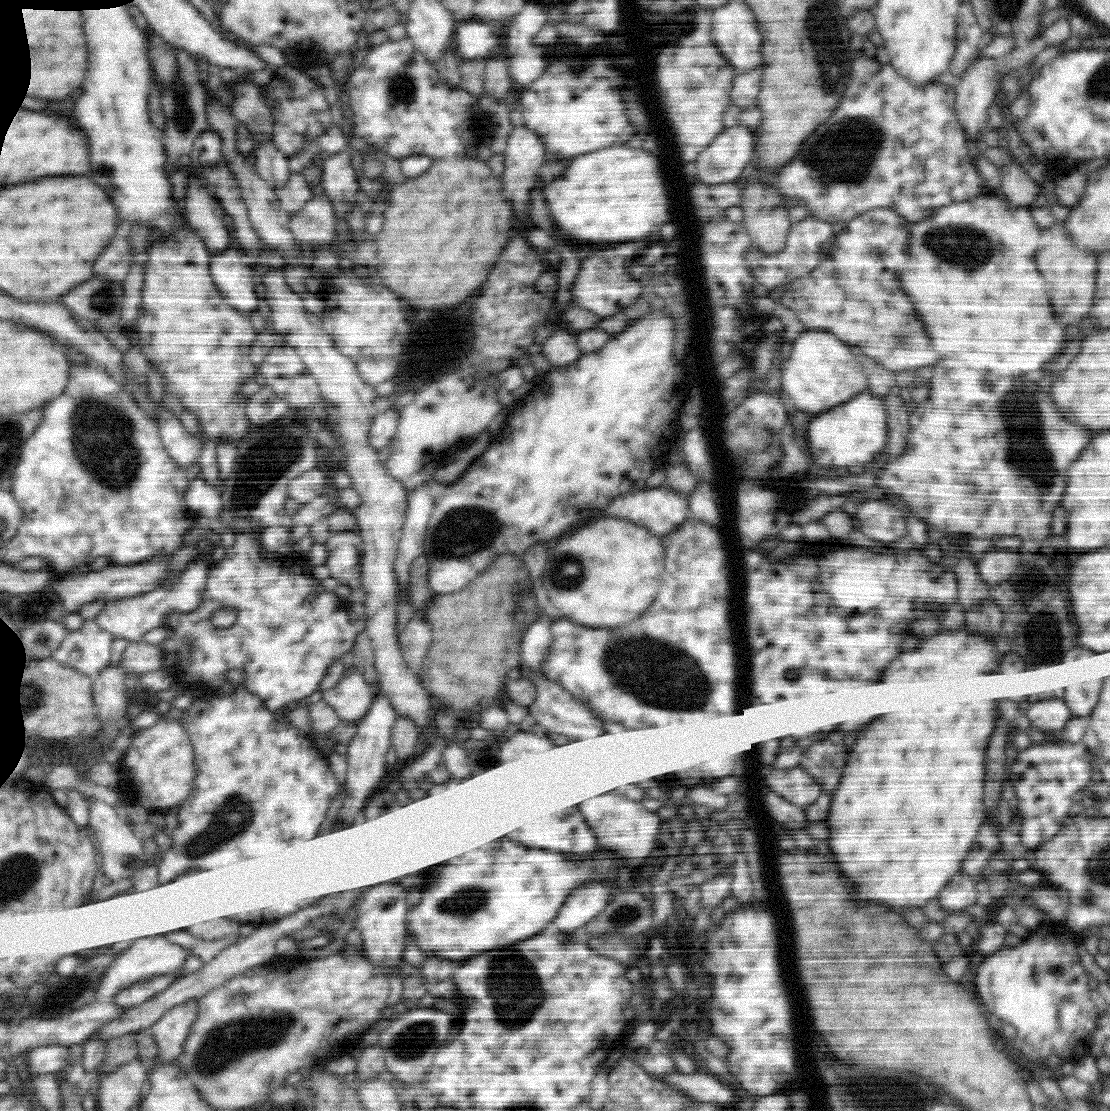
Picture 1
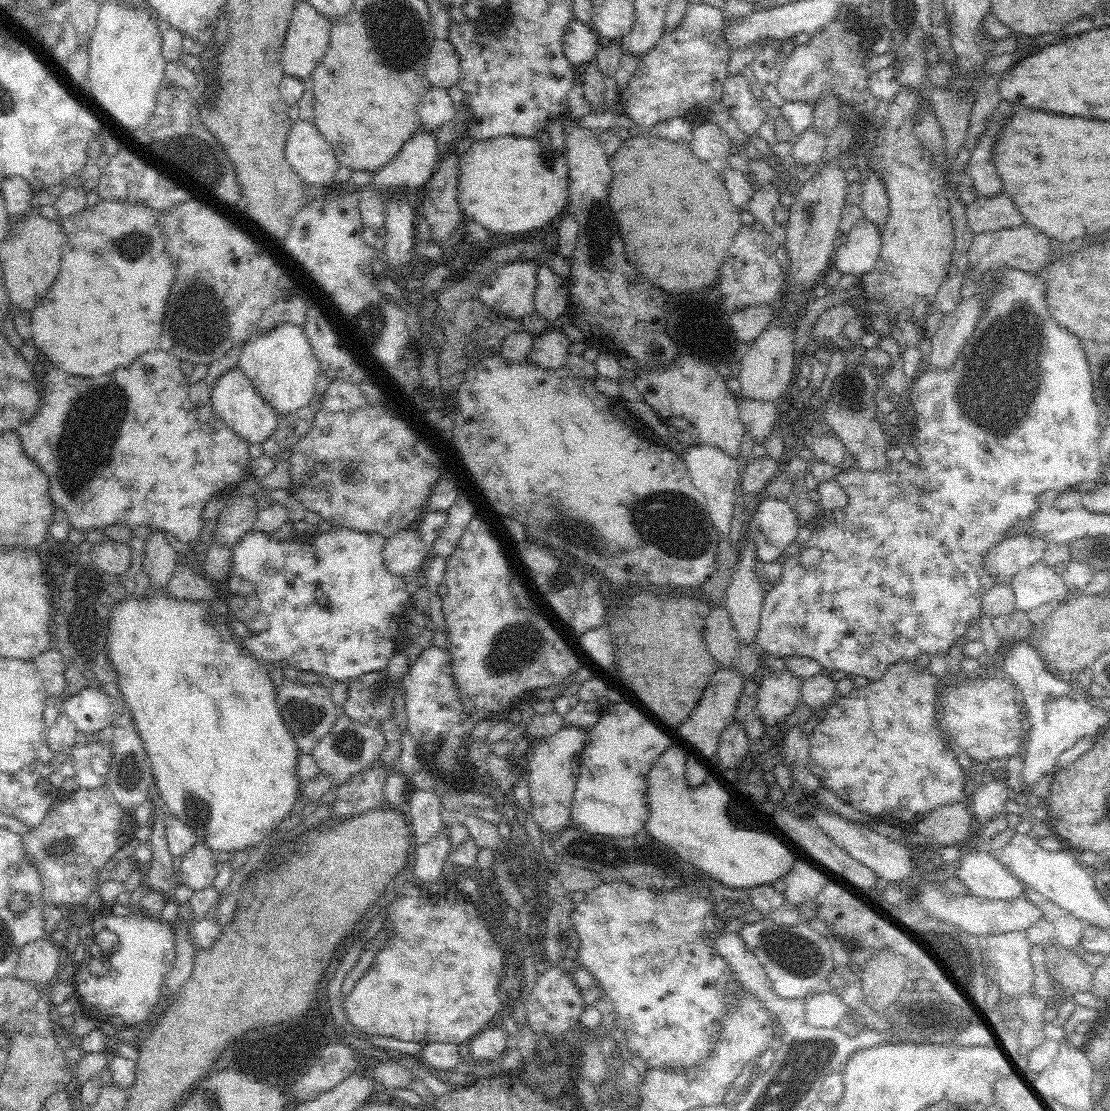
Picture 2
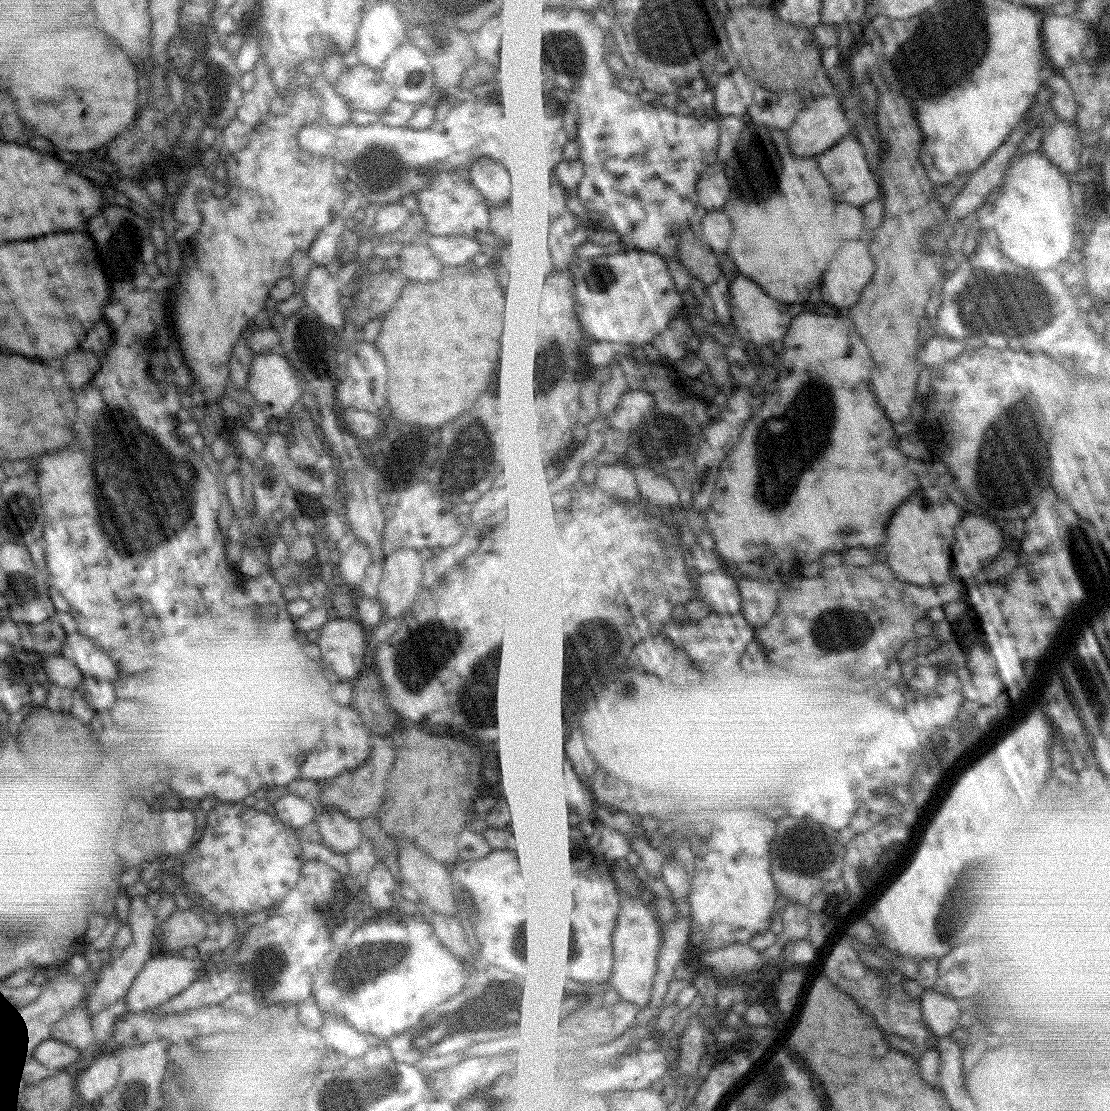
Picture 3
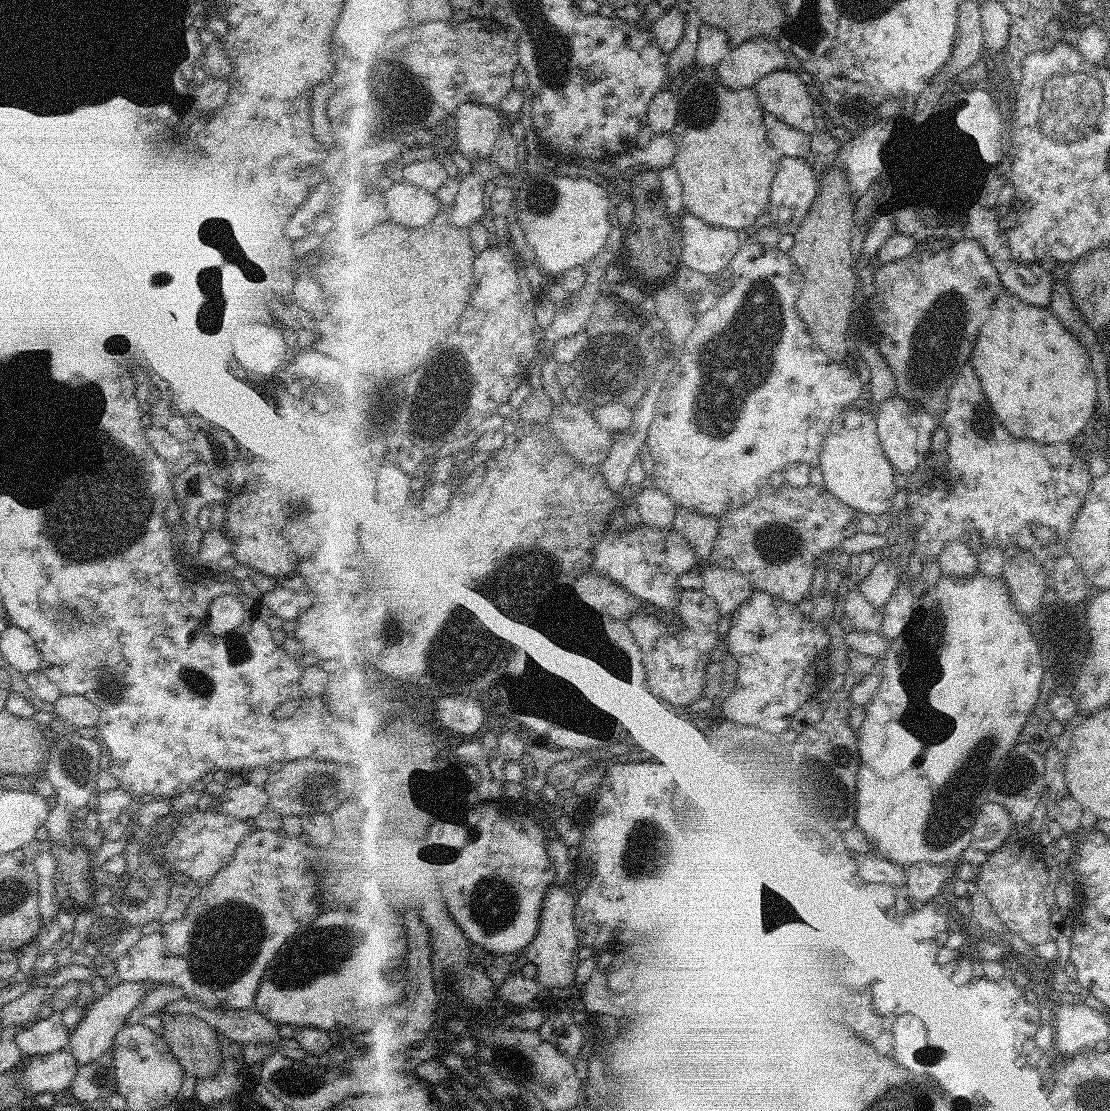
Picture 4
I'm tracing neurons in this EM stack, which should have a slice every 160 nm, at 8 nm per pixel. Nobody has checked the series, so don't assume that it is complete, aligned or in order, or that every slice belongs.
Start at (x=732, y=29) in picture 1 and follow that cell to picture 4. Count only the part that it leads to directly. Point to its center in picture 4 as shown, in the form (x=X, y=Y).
(x=784, y=96)

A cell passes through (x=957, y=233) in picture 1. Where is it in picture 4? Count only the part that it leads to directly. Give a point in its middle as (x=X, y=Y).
(x=1039, y=380)

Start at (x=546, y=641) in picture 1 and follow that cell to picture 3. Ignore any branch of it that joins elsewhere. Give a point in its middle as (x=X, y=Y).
(x=569, y=787)

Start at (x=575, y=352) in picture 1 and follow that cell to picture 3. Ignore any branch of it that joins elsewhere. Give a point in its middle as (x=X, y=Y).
(x=618, y=482)

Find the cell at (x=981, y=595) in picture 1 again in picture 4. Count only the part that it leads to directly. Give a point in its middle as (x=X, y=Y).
(x=957, y=561)

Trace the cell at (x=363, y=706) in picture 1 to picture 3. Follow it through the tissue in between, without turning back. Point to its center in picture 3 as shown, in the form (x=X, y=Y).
(x=340, y=832)

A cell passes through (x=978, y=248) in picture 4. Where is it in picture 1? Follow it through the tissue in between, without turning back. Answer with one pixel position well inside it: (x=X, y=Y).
(x=854, y=296)

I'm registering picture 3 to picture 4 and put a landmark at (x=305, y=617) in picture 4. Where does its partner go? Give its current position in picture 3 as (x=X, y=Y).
(x=331, y=634)

